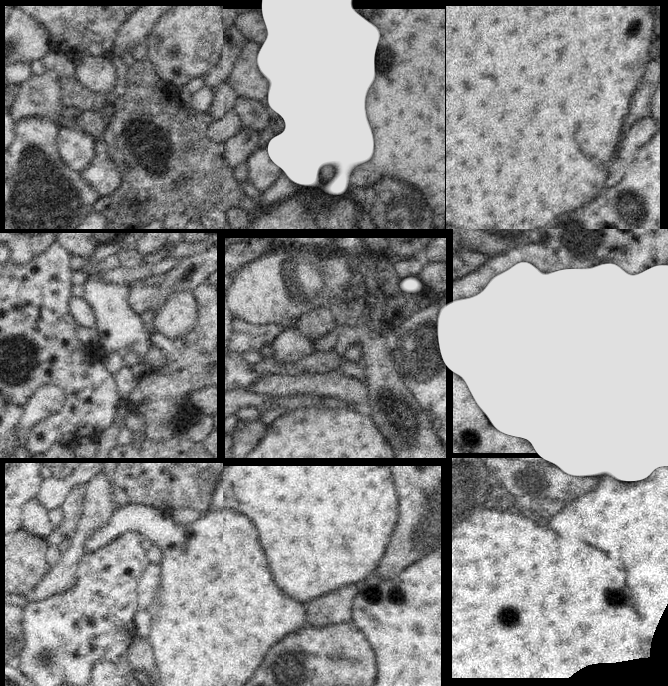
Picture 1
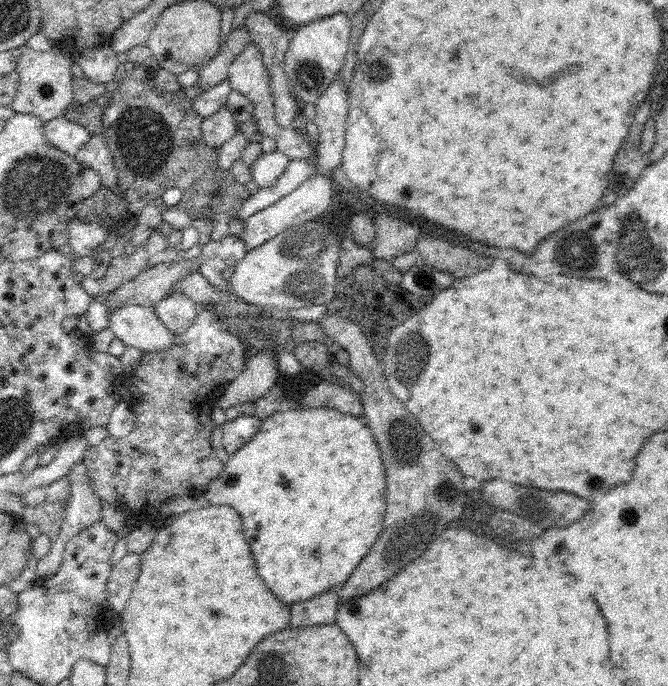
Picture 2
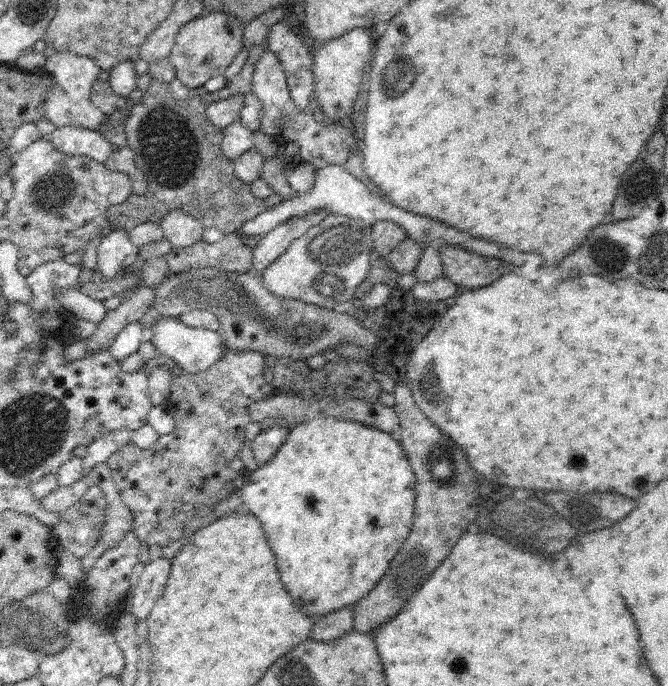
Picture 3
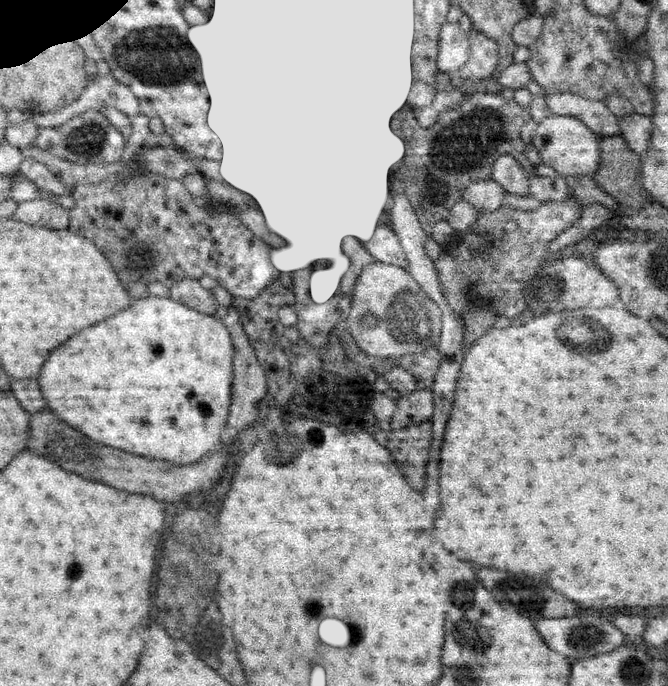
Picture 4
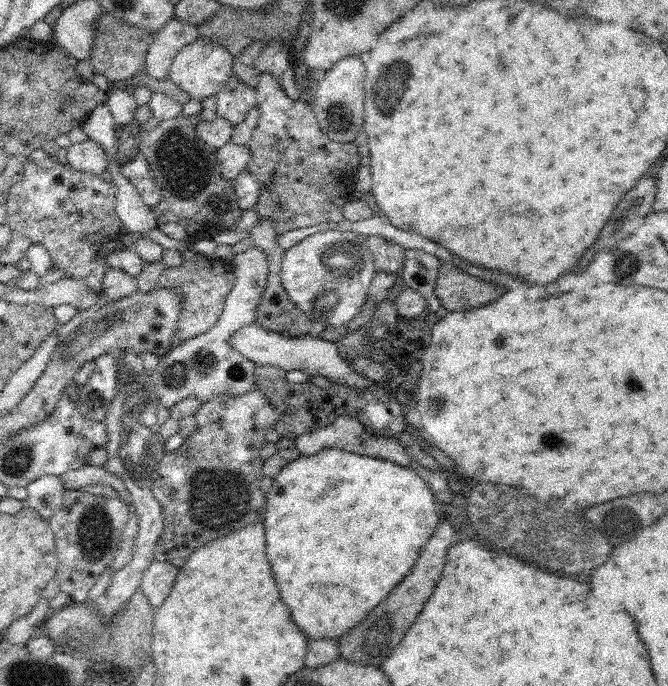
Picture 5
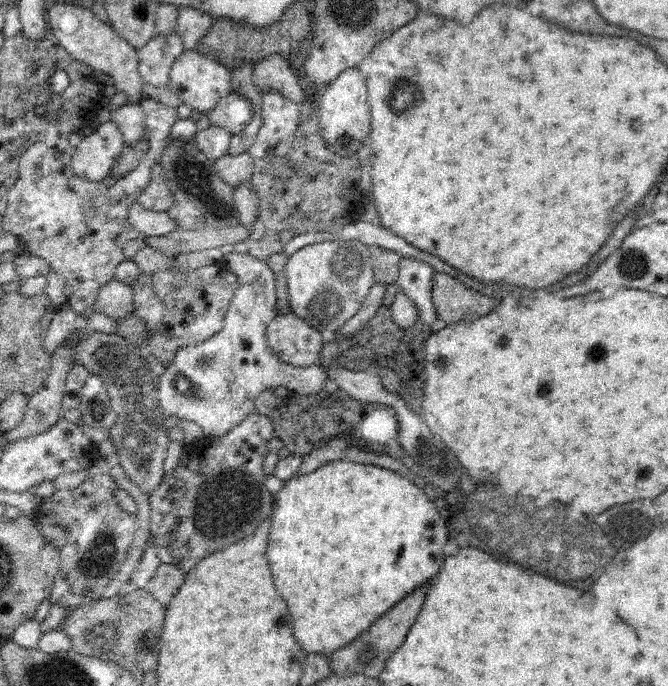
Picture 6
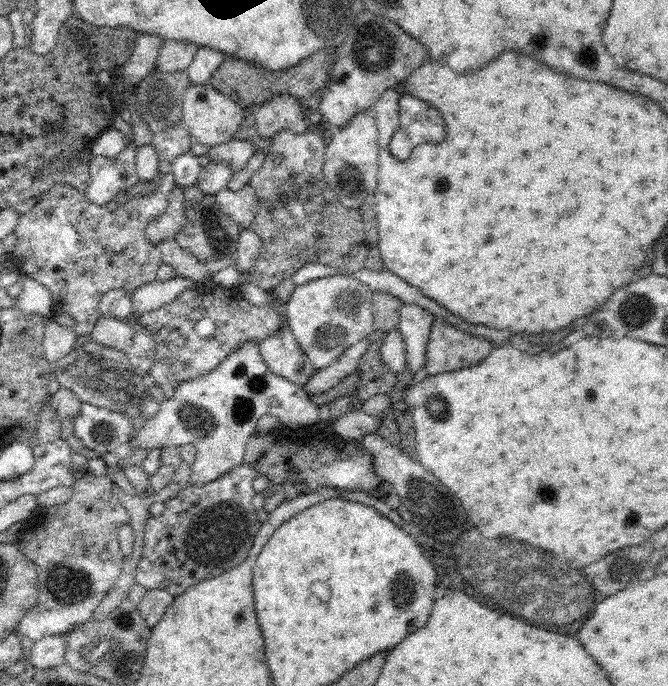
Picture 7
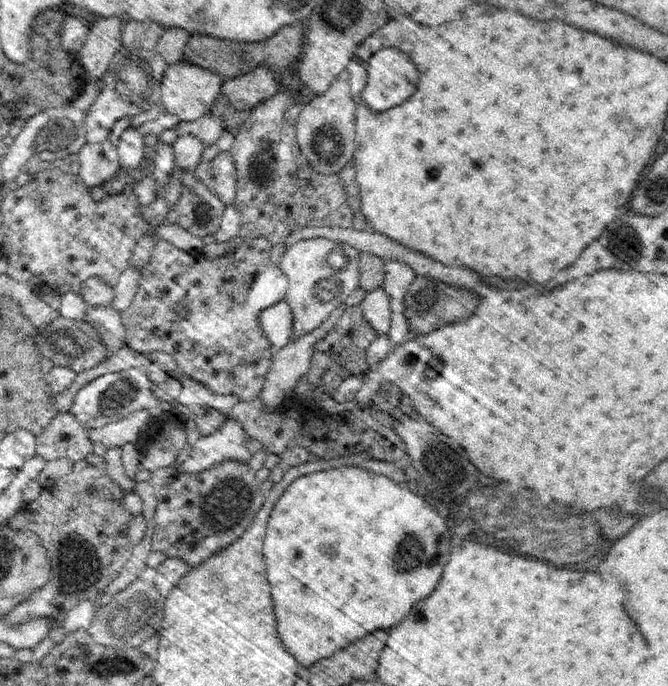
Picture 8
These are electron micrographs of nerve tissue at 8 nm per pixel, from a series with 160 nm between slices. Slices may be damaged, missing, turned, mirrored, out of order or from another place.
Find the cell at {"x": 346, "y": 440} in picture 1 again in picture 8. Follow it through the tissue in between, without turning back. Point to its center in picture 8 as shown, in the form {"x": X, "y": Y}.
{"x": 348, "y": 553}

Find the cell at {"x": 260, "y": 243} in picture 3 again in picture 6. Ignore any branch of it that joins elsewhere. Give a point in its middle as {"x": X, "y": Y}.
{"x": 216, "y": 384}

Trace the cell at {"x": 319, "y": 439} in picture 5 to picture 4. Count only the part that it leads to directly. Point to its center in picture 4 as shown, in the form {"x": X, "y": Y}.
{"x": 248, "y": 386}

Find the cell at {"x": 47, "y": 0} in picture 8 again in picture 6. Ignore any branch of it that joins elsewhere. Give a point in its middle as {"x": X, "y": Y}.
{"x": 31, "y": 11}

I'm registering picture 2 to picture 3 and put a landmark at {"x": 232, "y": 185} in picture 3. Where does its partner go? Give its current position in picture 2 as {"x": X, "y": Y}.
{"x": 209, "y": 184}

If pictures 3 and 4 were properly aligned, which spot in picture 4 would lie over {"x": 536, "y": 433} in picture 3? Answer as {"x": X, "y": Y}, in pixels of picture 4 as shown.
{"x": 277, "y": 554}

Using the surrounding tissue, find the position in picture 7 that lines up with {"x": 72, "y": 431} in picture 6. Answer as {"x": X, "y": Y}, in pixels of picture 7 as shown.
{"x": 65, "y": 447}

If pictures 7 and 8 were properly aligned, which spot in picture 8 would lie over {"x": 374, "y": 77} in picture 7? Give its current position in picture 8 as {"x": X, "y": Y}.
{"x": 344, "y": 27}

